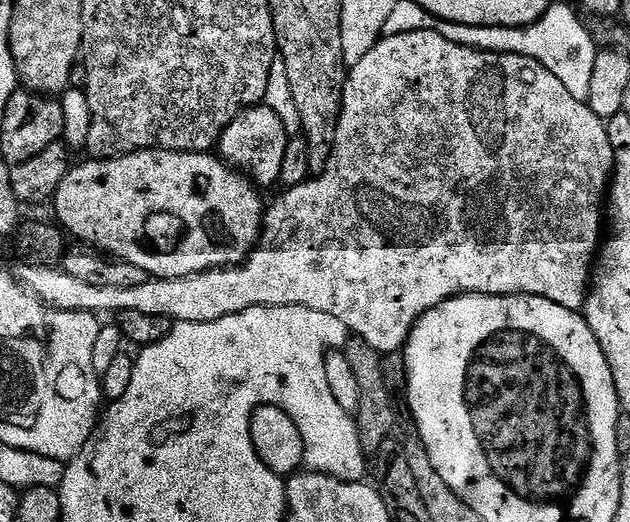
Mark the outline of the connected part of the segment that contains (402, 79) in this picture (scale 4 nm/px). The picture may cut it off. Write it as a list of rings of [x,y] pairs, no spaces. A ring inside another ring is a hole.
[[[438,30],[386,35],[378,40],[378,43],[372,49],[372,53],[364,56],[364,61],[360,61],[354,67],[349,68],[346,84],[342,90],[342,112],[338,118],[336,141],[334,142],[332,157],[328,161],[328,165],[319,175],[310,177],[306,182],[300,183],[295,187],[283,190],[281,192],[283,195],[271,207],[269,204],[265,208],[262,220],[262,234],[258,240],[258,245],[246,256],[243,263],[232,267],[216,267],[213,271],[196,273],[188,277],[180,277],[179,279],[155,279],[150,277],[147,278],[144,285],[132,285],[128,289],[116,289],[115,287],[105,287],[104,285],[87,285],[85,281],[79,281],[78,278],[72,277],[68,272],[58,267],[28,267],[22,265],[19,266],[19,271],[16,271],[16,278],[26,290],[31,291],[37,299],[49,304],[50,307],[59,307],[65,311],[93,311],[95,313],[103,313],[102,311],[114,311],[113,313],[121,313],[123,311],[156,313],[156,317],[168,317],[174,320],[175,323],[220,321],[220,317],[232,317],[236,313],[244,313],[244,309],[252,309],[253,307],[303,307],[304,309],[312,309],[316,313],[328,313],[331,317],[344,321],[347,332],[351,336],[368,341],[368,345],[372,345],[372,349],[379,351],[383,357],[390,357],[393,351],[401,352],[405,348],[406,342],[410,340],[412,329],[424,317],[424,313],[428,313],[433,307],[438,307],[444,301],[448,301],[454,298],[454,296],[463,293],[467,295],[535,295],[536,297],[544,297],[556,305],[564,305],[564,309],[568,309],[569,311],[581,312],[586,305],[586,297],[592,282],[592,268],[600,250],[600,240],[604,235],[604,208],[608,203],[608,188],[614,174],[614,152],[610,144],[610,138],[606,132],[606,123],[600,117],[596,117],[596,113],[592,113],[589,102],[572,97],[572,93],[568,93],[568,89],[564,89],[564,84],[551,71],[544,69],[544,65],[537,63],[535,59],[529,59],[523,55],[509,55],[506,51],[479,51],[476,47],[465,47],[456,41],[448,41],[448,37],[444,37]]]

